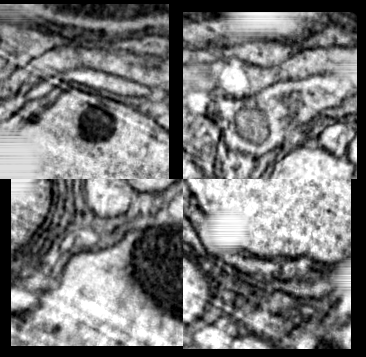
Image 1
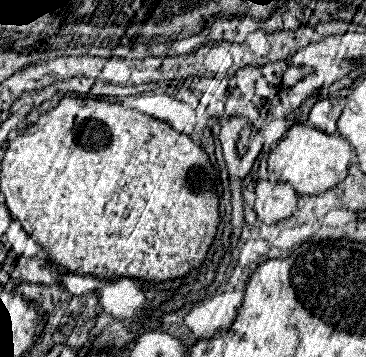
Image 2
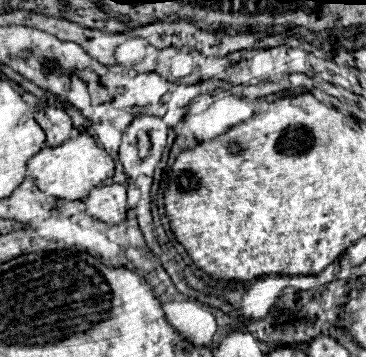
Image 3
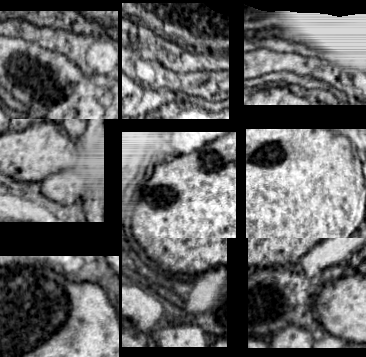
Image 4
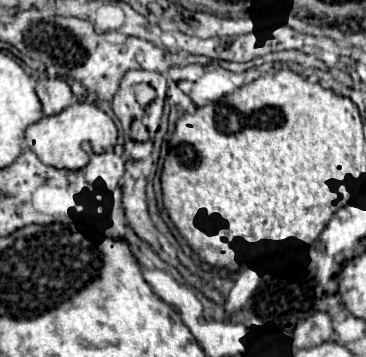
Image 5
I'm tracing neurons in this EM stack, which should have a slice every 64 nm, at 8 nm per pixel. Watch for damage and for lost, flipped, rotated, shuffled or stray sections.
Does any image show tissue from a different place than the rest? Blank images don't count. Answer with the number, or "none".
none

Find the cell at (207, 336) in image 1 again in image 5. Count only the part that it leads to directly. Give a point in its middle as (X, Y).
(319, 328)

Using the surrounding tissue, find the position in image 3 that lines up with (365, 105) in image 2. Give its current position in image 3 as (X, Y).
(11, 116)

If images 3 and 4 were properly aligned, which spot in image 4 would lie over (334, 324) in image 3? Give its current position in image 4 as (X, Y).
(304, 313)

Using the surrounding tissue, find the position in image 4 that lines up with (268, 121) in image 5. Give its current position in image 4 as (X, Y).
(266, 158)

